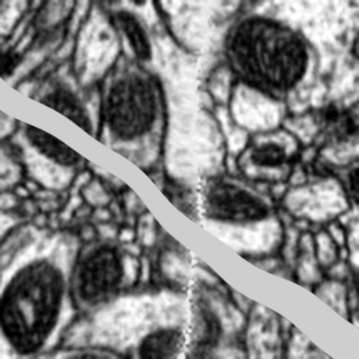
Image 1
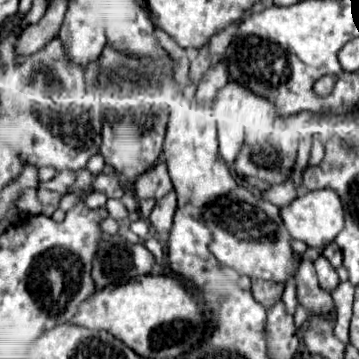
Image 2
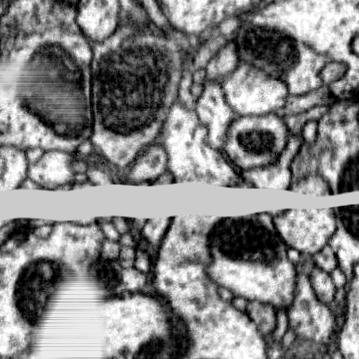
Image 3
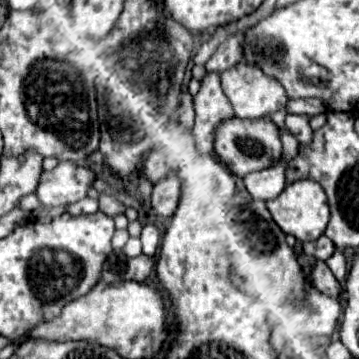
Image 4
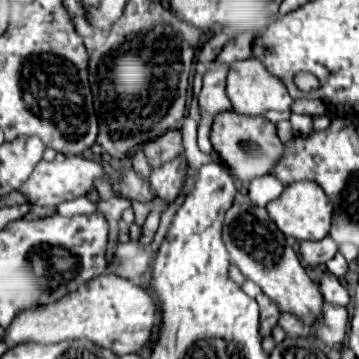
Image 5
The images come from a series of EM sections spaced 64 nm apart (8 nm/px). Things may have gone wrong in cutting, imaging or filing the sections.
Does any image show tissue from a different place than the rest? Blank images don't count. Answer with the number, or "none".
none

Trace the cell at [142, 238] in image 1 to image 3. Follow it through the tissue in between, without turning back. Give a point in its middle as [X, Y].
[157, 225]

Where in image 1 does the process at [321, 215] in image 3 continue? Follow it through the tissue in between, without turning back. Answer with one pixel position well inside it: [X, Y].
[322, 200]

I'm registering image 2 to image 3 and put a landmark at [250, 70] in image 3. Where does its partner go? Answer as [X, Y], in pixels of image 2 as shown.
[243, 79]

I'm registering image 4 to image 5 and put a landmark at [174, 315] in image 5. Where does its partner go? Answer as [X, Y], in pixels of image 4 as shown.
[177, 319]

